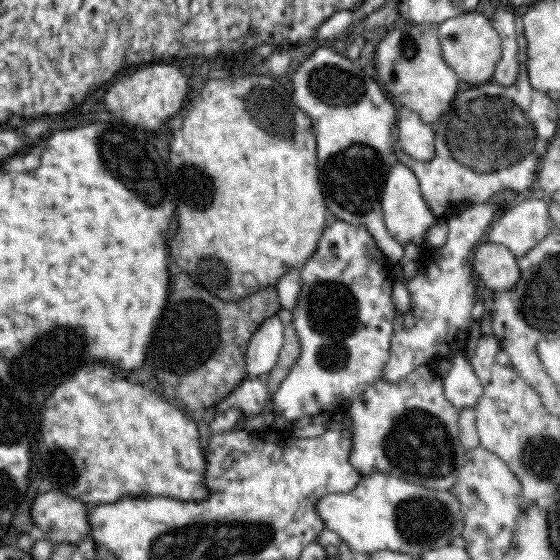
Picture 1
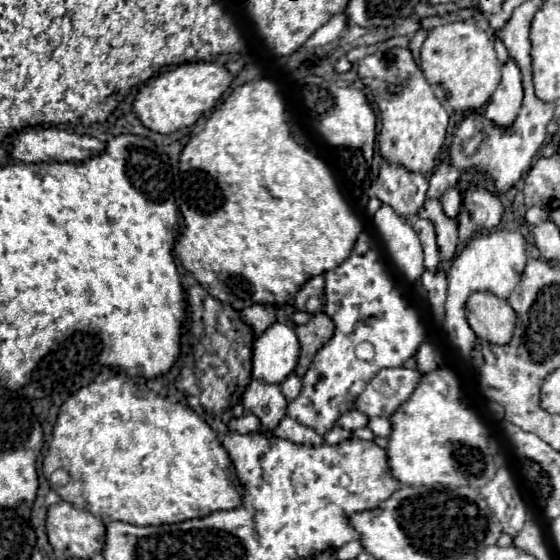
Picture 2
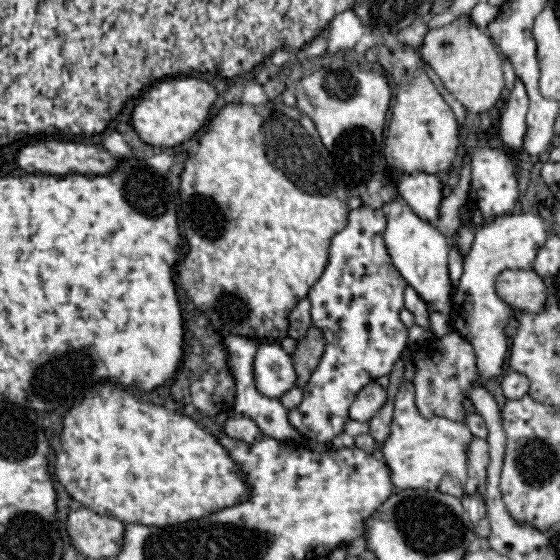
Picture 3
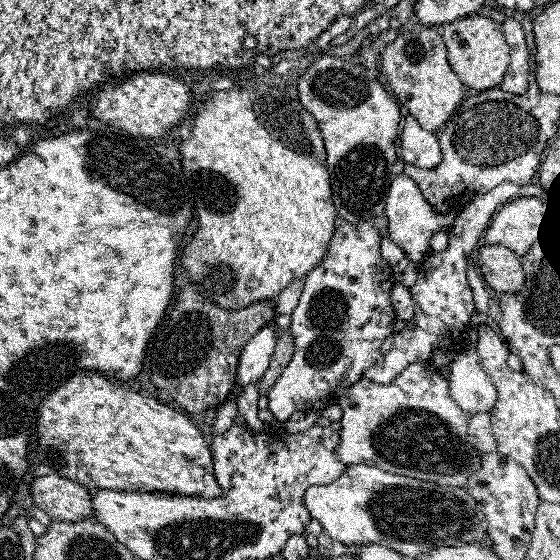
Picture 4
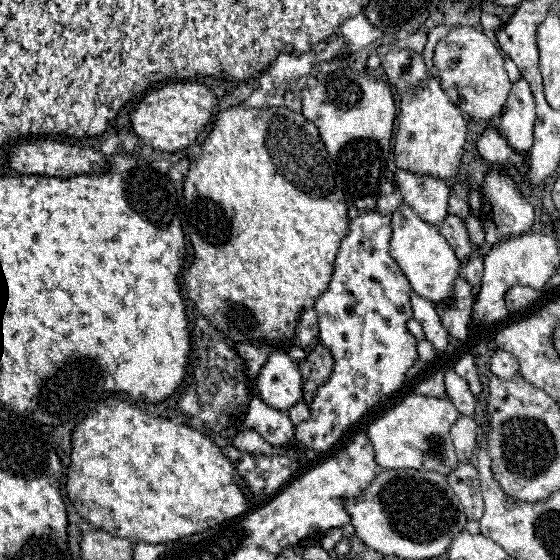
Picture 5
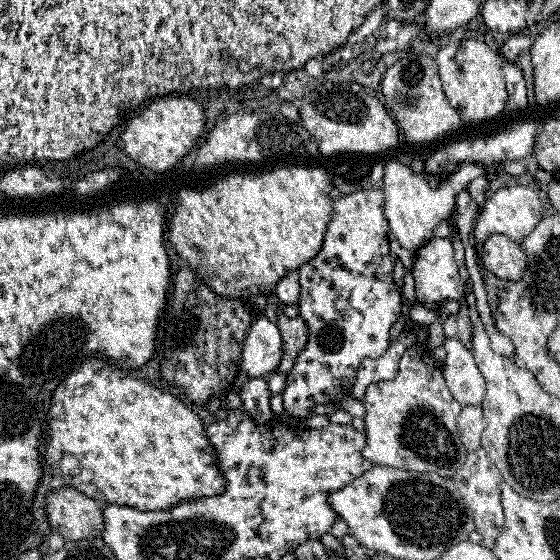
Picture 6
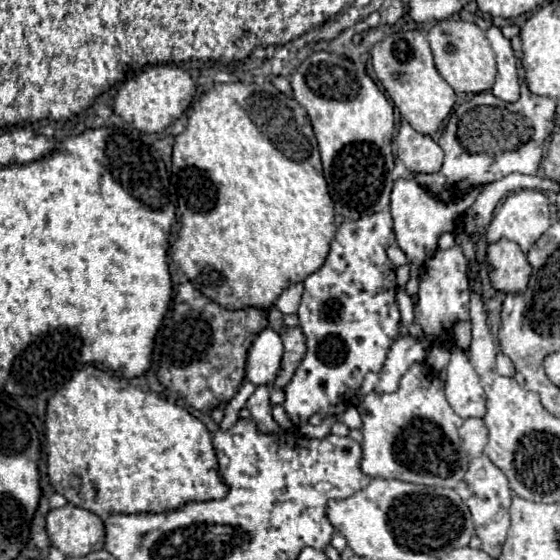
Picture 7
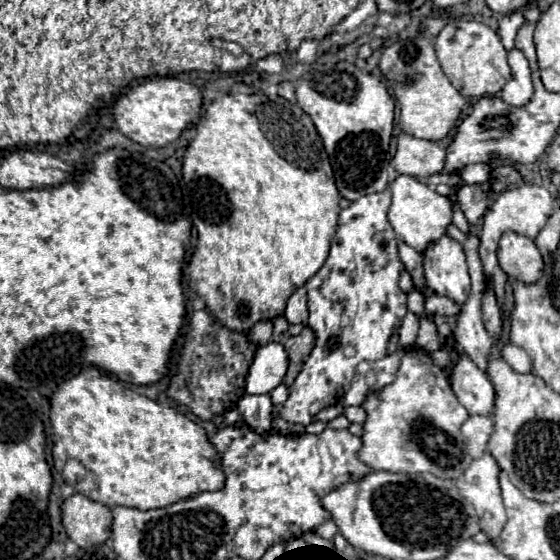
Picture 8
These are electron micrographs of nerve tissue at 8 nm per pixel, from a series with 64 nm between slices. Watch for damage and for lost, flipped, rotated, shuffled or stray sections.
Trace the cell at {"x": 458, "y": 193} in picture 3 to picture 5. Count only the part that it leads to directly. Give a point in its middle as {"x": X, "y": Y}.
{"x": 453, "y": 230}

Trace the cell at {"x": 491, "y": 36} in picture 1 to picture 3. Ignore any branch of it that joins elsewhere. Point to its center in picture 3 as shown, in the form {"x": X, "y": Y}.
{"x": 466, "y": 62}

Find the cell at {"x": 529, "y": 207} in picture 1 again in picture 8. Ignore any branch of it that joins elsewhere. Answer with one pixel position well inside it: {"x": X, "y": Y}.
{"x": 525, "y": 210}

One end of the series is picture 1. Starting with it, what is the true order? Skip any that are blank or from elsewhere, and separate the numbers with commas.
1, 4, 7, 6, 8, 2, 5, 3

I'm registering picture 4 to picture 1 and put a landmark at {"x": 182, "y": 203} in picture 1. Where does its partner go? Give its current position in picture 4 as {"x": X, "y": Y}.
{"x": 201, "y": 204}

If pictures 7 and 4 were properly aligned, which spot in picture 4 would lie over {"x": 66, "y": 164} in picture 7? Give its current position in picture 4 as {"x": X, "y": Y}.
{"x": 46, "y": 171}

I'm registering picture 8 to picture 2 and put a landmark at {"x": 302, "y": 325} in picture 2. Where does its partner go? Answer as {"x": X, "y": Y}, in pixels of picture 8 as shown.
{"x": 292, "y": 341}

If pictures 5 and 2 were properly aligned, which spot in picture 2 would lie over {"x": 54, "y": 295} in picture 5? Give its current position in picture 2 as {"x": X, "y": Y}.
{"x": 65, "y": 276}

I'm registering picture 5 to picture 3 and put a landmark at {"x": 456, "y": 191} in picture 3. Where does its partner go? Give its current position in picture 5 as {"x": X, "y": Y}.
{"x": 466, "y": 207}

